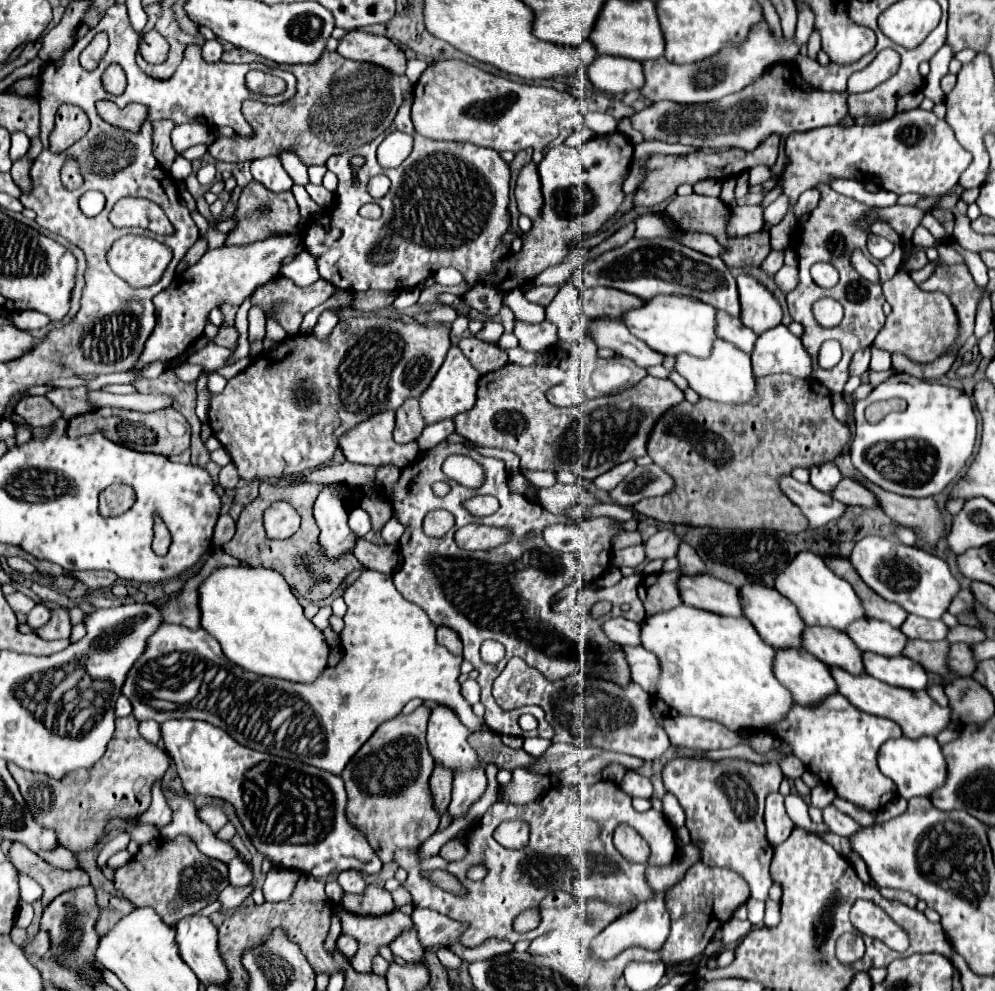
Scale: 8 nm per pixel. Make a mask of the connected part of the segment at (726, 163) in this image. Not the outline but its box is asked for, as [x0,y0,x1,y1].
[634,134,780,206]

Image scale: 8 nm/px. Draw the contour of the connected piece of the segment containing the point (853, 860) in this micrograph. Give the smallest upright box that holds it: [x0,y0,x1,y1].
[848,852,872,884]

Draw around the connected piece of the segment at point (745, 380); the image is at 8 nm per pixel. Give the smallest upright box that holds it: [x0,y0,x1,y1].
[676,340,756,404]

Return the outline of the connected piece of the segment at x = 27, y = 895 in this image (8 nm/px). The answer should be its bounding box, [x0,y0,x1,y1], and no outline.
[20,874,42,904]

